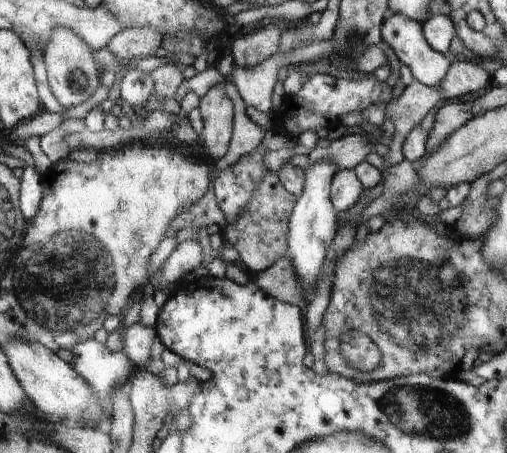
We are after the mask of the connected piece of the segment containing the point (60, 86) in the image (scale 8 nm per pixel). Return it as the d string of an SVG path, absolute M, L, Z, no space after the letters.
M61 27L50 42L45 62L49 69L49 80L54 94L60 103L70 109L80 106L83 102L91 101L101 85L100 70L95 62L94 50L80 34L67 27Z

